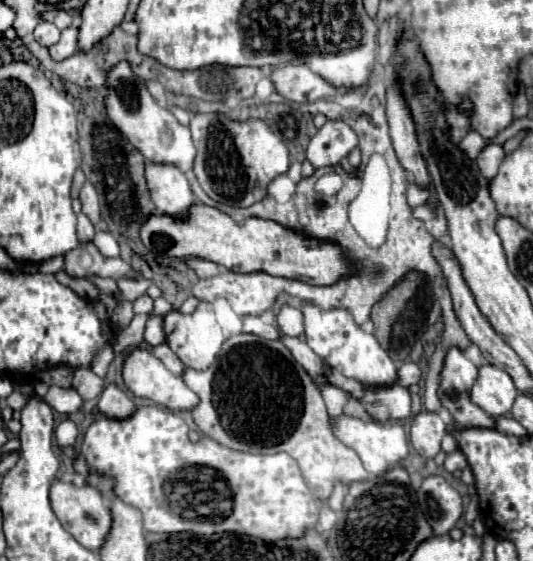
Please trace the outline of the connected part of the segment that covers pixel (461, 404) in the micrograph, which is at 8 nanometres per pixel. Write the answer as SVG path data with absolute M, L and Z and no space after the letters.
M450 347L440 371L438 397L444 409L450 411L456 429L484 427L492 429L494 419L470 401L470 387L478 377L478 369L462 355L458 347Z

